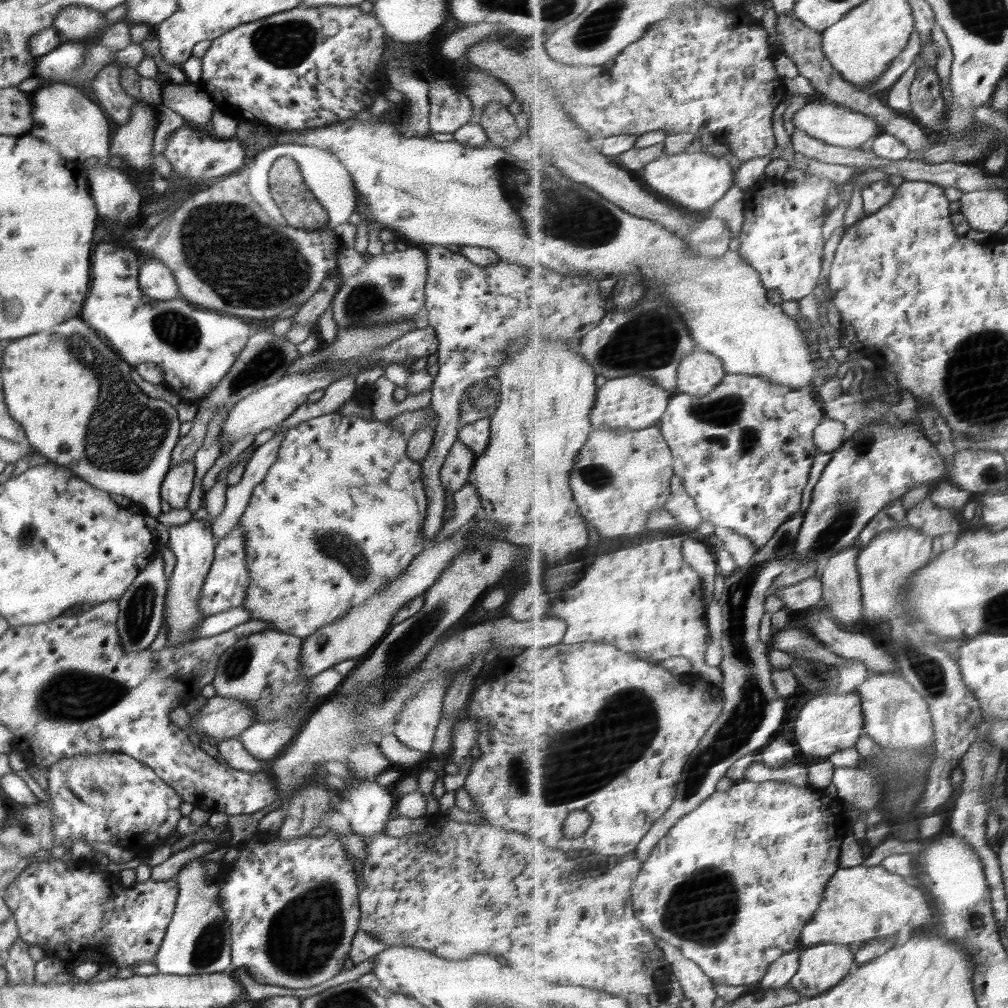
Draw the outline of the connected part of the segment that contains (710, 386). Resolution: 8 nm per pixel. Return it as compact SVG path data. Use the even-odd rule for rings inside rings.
M698 348L680 366L679 389L682 393L708 396L729 376L722 358Z

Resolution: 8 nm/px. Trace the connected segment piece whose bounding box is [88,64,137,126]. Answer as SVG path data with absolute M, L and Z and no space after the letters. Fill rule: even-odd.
M108 64L88 83L96 98L96 105L108 114L114 124L124 126L128 124L137 100L128 95L119 82L120 68Z

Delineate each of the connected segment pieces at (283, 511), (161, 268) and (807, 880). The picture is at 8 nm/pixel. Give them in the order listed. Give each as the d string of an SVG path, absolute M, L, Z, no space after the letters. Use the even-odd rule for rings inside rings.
M339 411L308 419L287 430L286 437L278 448L276 461L268 469L264 480L254 487L239 522L240 527L244 529L244 552L250 578L242 608L249 612L249 619L266 621L271 628L304 640L320 629L320 626L336 622L352 608L364 605L368 598L380 593L390 581L403 574L410 562L414 561L416 555L425 547L422 529L428 509L428 500L422 484L421 464L406 454L407 440L405 435L395 430L388 421L357 415L342 416Z
M146 258L138 271L138 284L145 296L156 300L178 298L180 290L172 272L156 258Z
M748 779L737 781L725 792L716 792L708 798L696 811L688 814L682 821L670 830L666 839L662 840L652 850L650 860L643 863L643 869L635 884L635 912L639 920L658 937L668 940L670 944L681 948L688 958L695 960L719 984L734 986L760 985L767 976L771 966L784 955L799 948L803 940L804 930L815 918L820 909L820 903L824 901L824 893L827 892L828 883L841 869L841 856L843 845L850 833L849 805L839 796L832 798L828 794L812 792L810 787L797 786L790 782L751 782ZM830 852L836 854L836 858L830 858Z

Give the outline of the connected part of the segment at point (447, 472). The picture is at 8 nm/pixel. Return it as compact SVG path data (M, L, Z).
M456 440L450 447L440 469L440 480L445 489L459 491L469 480L476 454L464 442Z

